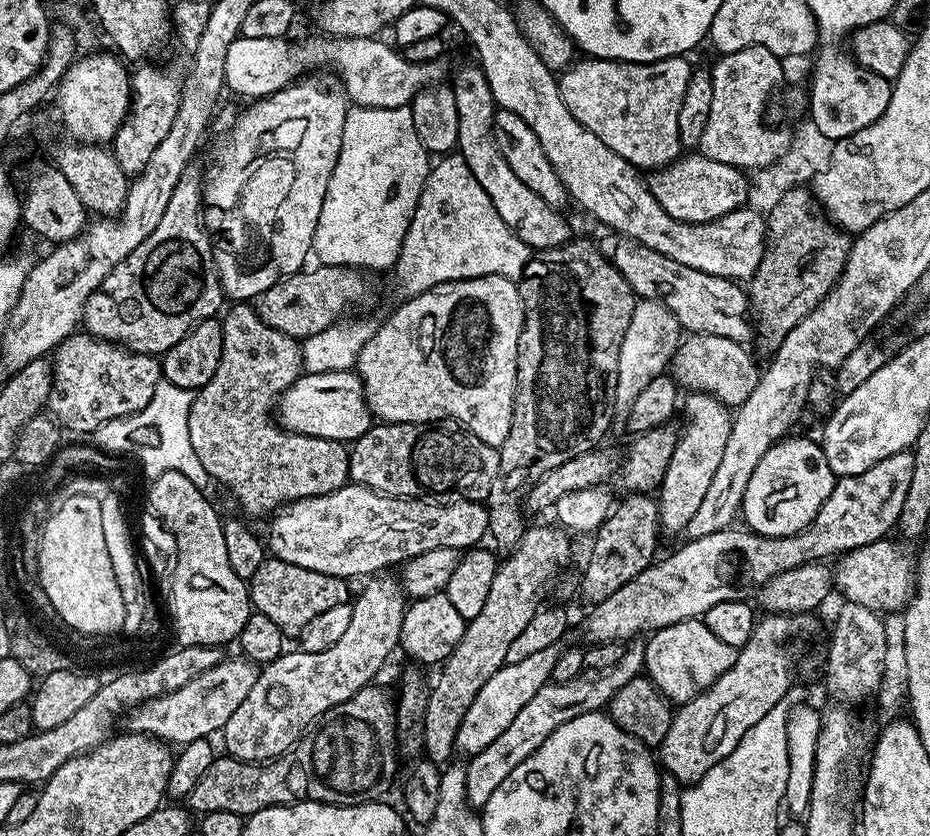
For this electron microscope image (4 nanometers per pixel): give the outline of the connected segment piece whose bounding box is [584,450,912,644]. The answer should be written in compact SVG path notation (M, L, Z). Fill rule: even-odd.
M905 451L894 454L892 457L883 458L876 466L871 466L870 470L857 476L841 476L836 481L836 485L830 490L830 498L826 498L826 502L822 502L822 510L818 510L815 518L801 532L794 533L793 536L760 536L747 527L729 526L718 530L714 534L706 534L702 538L690 538L686 540L686 544L682 545L673 556L668 556L664 561L653 562L649 564L646 570L642 570L642 574L638 574L638 578L630 578L630 582L626 582L626 586L622 586L618 590L614 590L614 594L610 594L610 598L606 598L601 604L595 605L591 609L592 613L584 620L584 636L585 641L593 644L605 644L606 642L631 641L633 638L643 637L645 634L657 632L660 628L665 628L671 624L677 624L683 620L694 620L703 618L706 610L710 610L710 606L718 606L718 602L730 602L731 600L741 599L745 595L744 588L759 589L760 585L770 582L770 578L774 578L774 574L782 574L786 570L794 570L794 566L802 566L803 564L811 564L813 562L824 562L831 558L839 557L845 552L852 551L853 548L861 548L875 540L885 539L896 527L896 519L898 514L902 514L902 502L906 502L906 490L910 490L910 478L912 477L912 454L911 451Z

